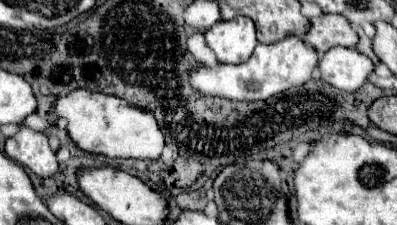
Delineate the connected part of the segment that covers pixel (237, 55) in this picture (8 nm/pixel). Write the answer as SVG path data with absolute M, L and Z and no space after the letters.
M246 16L220 20L206 30L206 44L212 48L218 62L246 62L258 44L254 22Z

